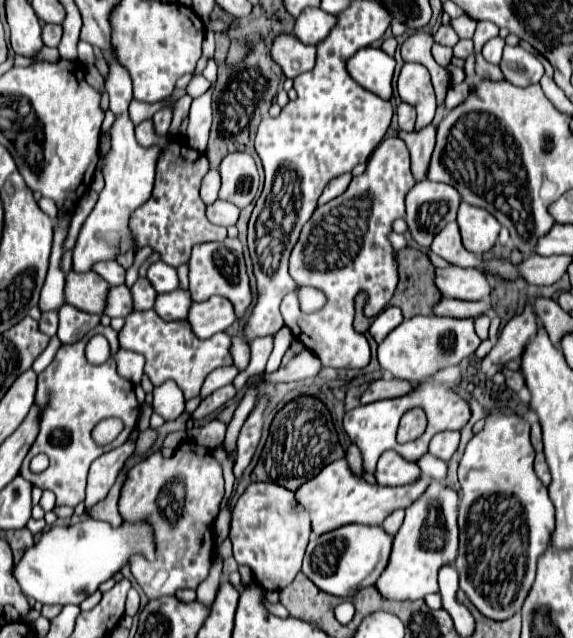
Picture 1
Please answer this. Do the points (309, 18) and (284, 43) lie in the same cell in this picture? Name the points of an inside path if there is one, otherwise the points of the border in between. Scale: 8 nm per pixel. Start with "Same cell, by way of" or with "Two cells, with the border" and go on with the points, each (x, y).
Two cells, with the border (292, 33), (295, 33), (295, 36), (299, 40), (301, 40), (303, 44), (317, 45)

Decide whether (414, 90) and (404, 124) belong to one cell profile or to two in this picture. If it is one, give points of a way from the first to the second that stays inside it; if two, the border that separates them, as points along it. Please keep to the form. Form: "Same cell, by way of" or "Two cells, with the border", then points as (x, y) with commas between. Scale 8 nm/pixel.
Two cells, with the border (402, 101), (406, 102), (407, 104), (410, 104), (412, 107), (415, 107), (416, 124), (414, 127), (414, 131)

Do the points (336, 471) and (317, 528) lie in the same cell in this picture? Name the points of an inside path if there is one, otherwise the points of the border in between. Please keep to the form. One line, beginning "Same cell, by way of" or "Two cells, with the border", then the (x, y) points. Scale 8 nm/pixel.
Same cell, by way of (339, 500)

